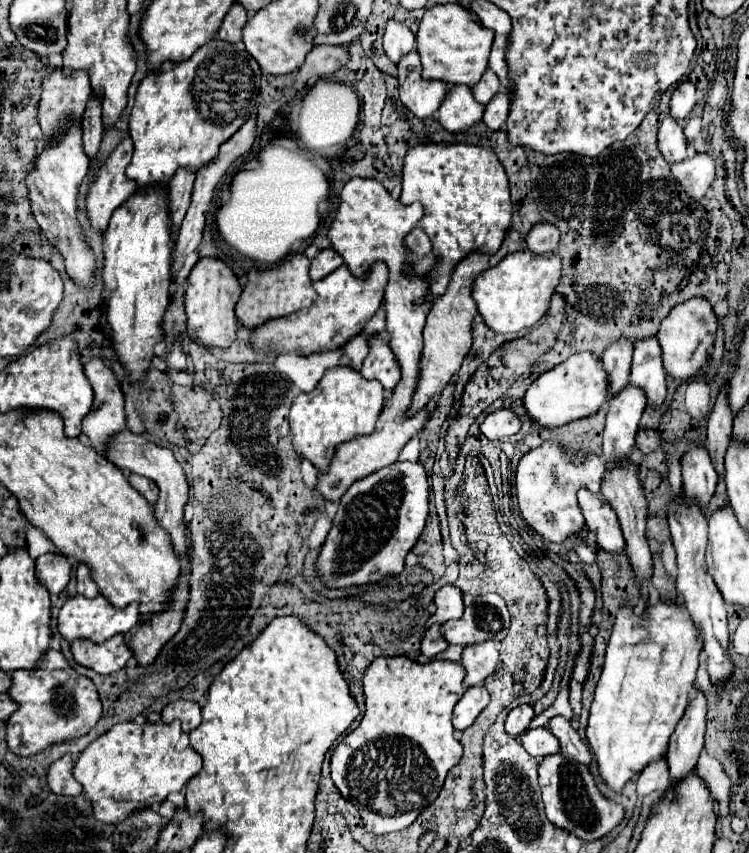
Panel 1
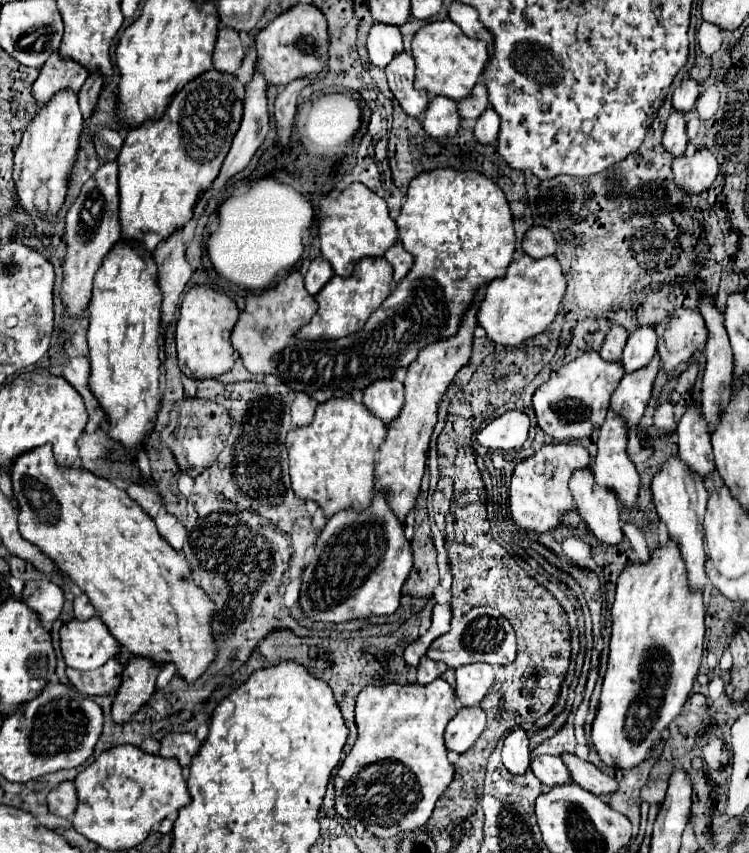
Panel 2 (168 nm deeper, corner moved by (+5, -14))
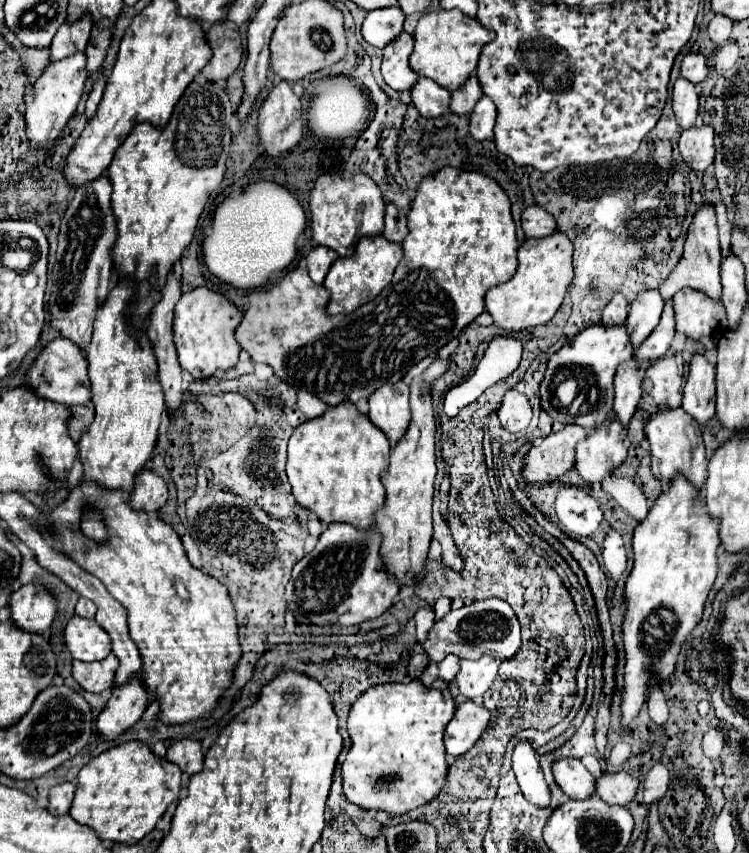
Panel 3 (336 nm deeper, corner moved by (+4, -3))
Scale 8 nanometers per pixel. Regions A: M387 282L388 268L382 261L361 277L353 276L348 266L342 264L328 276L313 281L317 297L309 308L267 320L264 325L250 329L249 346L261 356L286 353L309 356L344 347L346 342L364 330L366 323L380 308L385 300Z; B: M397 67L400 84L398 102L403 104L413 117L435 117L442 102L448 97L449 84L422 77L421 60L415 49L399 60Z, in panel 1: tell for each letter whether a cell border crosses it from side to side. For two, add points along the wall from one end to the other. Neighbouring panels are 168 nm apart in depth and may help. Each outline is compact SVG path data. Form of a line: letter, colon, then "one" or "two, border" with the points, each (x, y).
A: one
B: one

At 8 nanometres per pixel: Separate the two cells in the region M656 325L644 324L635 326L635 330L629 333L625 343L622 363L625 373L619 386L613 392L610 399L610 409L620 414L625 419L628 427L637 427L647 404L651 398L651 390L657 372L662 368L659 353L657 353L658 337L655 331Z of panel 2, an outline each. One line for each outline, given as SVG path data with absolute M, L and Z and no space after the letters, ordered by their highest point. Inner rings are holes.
M653 324L637 325L635 330L629 333L622 354L625 373L650 365L657 353L658 337L655 328L656 325Z
M659 353L652 358L650 365L624 374L619 386L610 399L610 409L625 419L628 427L637 427L651 398L651 390L657 372L662 368Z

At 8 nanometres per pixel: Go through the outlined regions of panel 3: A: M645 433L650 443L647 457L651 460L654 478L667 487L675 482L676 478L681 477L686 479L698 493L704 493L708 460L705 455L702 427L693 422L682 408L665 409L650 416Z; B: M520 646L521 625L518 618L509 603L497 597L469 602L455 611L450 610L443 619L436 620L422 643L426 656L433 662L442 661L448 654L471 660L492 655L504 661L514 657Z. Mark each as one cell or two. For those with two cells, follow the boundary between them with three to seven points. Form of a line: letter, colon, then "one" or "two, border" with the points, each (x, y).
A: one
B: one

